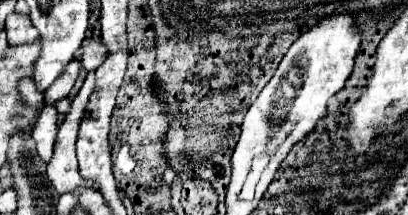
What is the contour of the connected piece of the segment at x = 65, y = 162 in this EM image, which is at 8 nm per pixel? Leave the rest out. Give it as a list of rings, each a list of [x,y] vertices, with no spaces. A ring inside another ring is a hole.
[[[88,72],[84,86],[80,88],[78,96],[72,100],[72,108],[66,114],[66,120],[62,122],[62,126],[58,130],[54,154],[52,154],[52,160],[48,162],[48,180],[52,182],[52,186],[56,188],[58,194],[74,192],[80,186],[94,188],[92,180],[86,180],[86,178],[82,180],[82,176],[78,172],[78,160],[76,160],[78,130],[80,130],[80,122],[86,112],[88,98],[94,92],[94,82],[96,82],[94,72]]]

